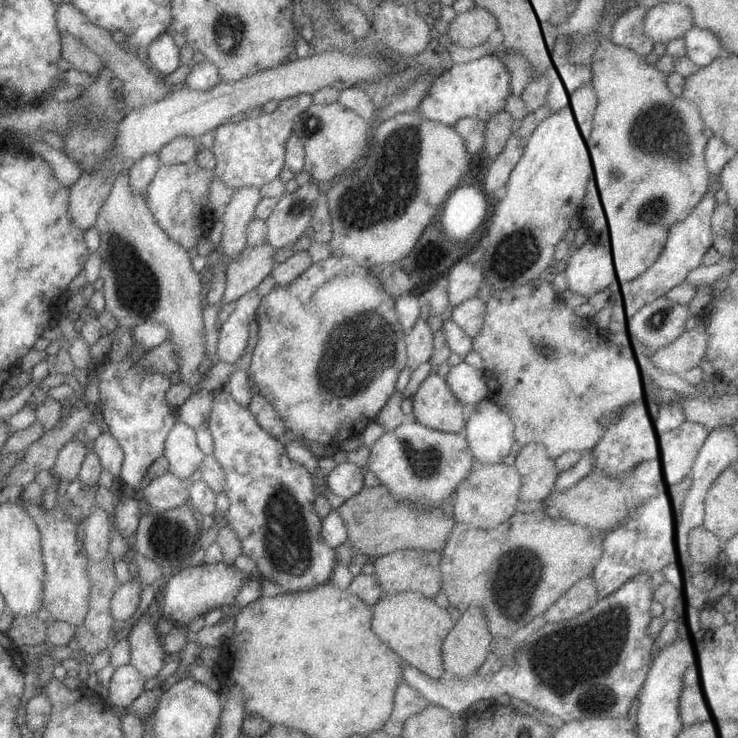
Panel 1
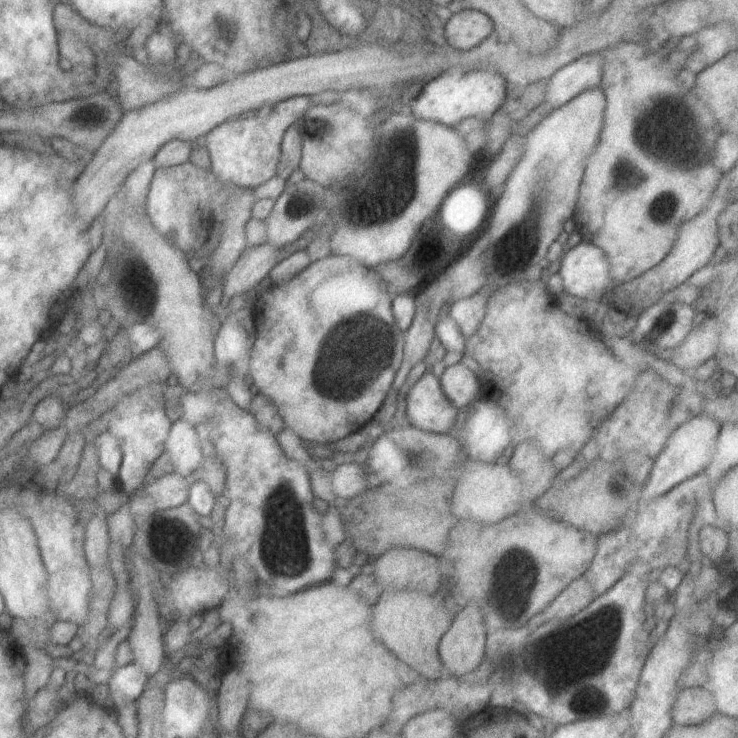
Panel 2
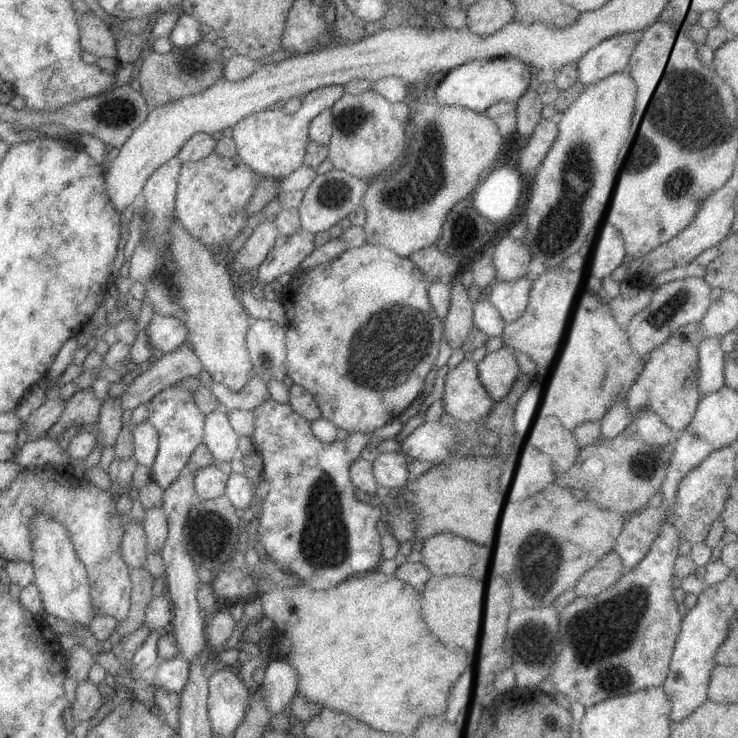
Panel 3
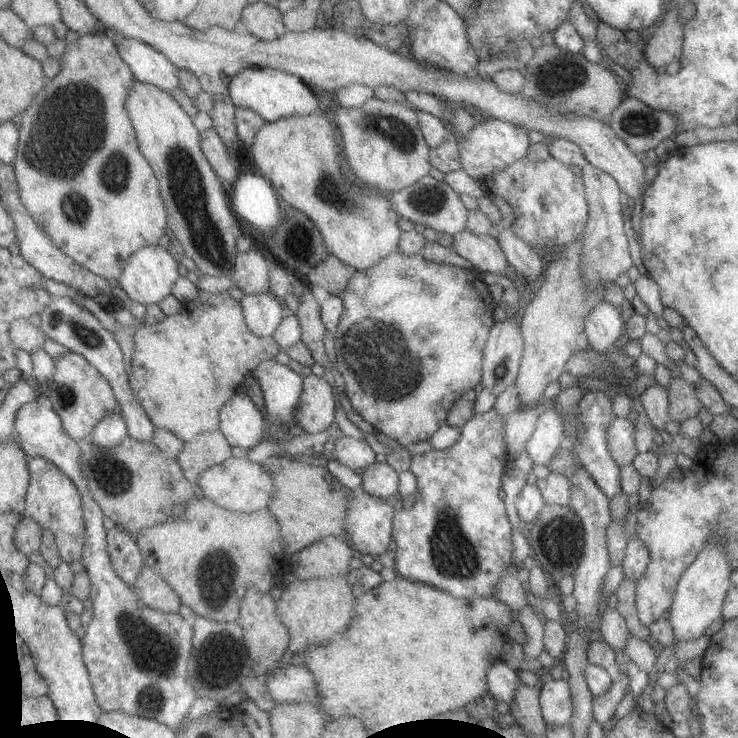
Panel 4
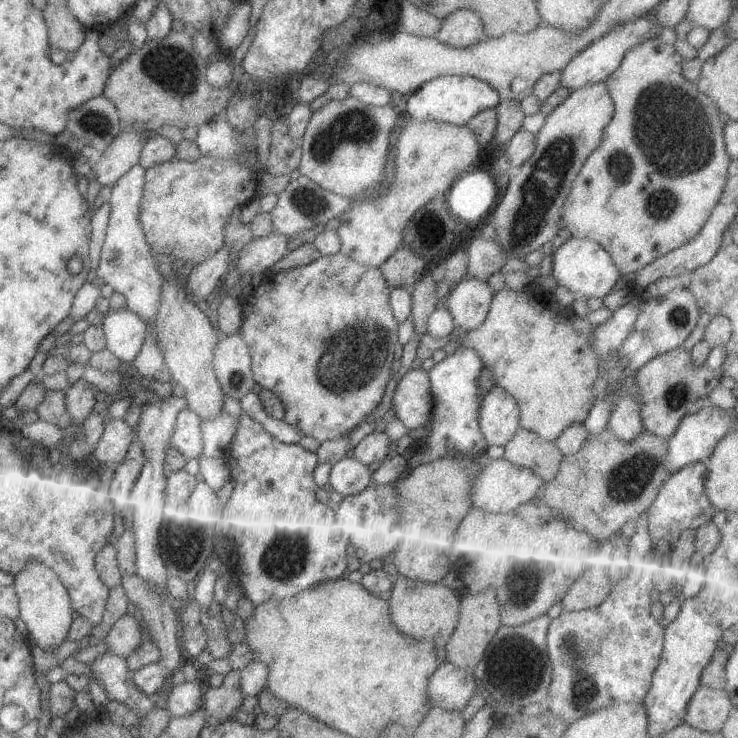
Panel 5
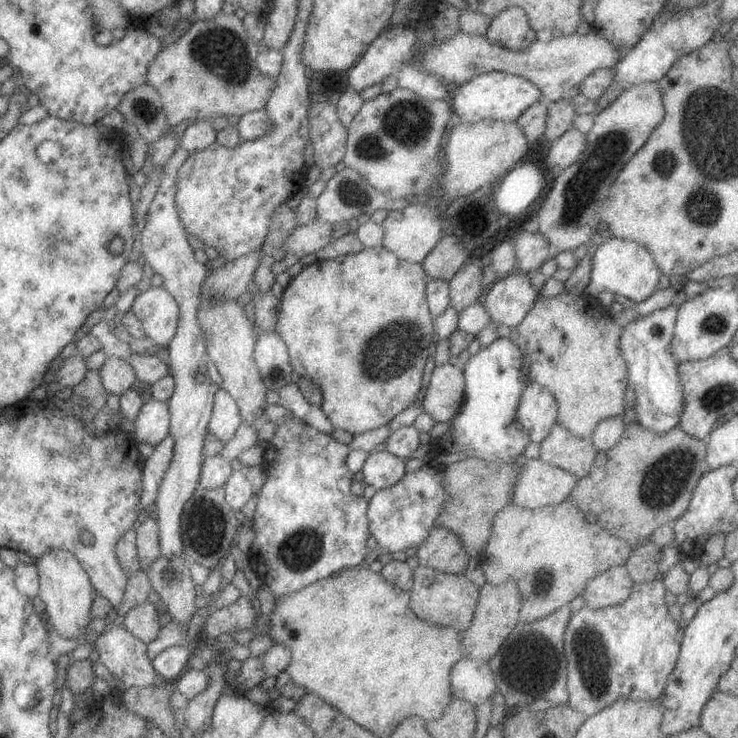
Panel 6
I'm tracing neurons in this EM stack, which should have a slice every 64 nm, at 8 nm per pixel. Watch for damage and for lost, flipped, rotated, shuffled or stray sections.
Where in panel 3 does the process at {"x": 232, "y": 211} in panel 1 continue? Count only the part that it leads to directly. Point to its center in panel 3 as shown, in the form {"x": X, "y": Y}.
{"x": 254, "y": 253}

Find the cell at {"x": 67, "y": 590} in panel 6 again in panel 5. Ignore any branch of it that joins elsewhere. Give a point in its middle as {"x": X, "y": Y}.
{"x": 45, "y": 606}

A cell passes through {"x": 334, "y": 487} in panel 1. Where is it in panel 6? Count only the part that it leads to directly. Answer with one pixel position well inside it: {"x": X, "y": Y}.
{"x": 382, "y": 470}

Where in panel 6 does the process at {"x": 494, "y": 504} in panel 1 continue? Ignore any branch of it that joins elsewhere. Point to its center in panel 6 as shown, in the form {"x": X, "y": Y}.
{"x": 539, "y": 485}

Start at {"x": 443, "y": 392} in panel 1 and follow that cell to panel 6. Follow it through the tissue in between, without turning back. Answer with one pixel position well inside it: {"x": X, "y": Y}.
{"x": 445, "y": 397}

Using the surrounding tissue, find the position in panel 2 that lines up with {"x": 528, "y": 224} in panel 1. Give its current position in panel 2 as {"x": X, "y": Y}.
{"x": 523, "y": 225}

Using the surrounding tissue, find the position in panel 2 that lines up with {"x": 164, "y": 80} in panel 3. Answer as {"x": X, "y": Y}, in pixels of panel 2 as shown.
{"x": 140, "y": 86}

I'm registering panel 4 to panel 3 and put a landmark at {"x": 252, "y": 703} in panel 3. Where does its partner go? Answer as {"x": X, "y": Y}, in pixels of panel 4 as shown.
{"x": 532, "y": 710}

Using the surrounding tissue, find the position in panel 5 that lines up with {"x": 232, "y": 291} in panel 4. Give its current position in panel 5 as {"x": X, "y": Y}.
{"x": 496, "y": 282}

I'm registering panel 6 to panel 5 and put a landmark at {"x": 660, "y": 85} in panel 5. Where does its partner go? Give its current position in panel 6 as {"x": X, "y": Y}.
{"x": 706, "y": 91}

